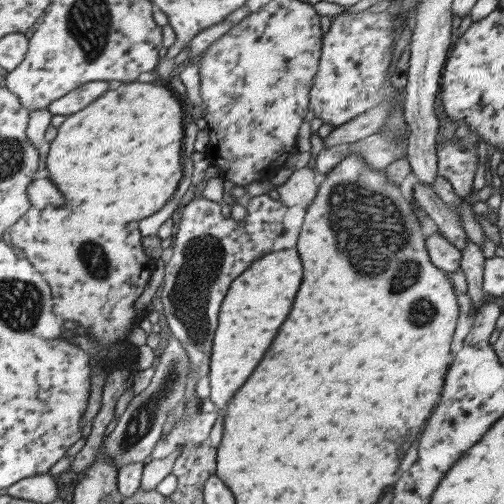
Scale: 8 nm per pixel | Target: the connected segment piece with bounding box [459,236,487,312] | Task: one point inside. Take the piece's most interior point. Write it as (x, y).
(472, 259)

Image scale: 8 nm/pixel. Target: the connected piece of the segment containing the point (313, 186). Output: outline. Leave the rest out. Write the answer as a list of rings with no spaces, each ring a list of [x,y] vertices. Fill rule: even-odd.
[[[307,166],[294,171],[283,185],[277,187],[282,204],[285,204],[287,208],[293,206],[307,208],[319,189],[315,173],[316,171],[312,171]]]

